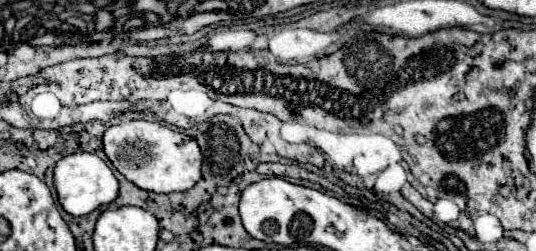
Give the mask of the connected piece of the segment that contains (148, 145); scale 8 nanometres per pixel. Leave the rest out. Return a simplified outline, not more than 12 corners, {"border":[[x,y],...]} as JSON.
{"border":[[157,121],[103,135],[105,155],[153,193],[201,179],[201,149]]}

